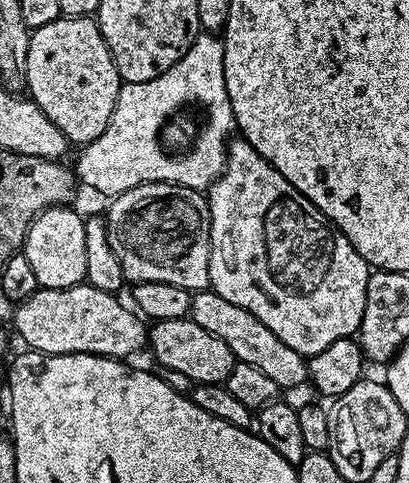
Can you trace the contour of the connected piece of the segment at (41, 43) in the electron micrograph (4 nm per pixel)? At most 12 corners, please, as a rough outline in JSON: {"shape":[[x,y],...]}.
{"shape":[[92,16],[31,29],[27,95],[65,141],[107,132],[120,96]]}

